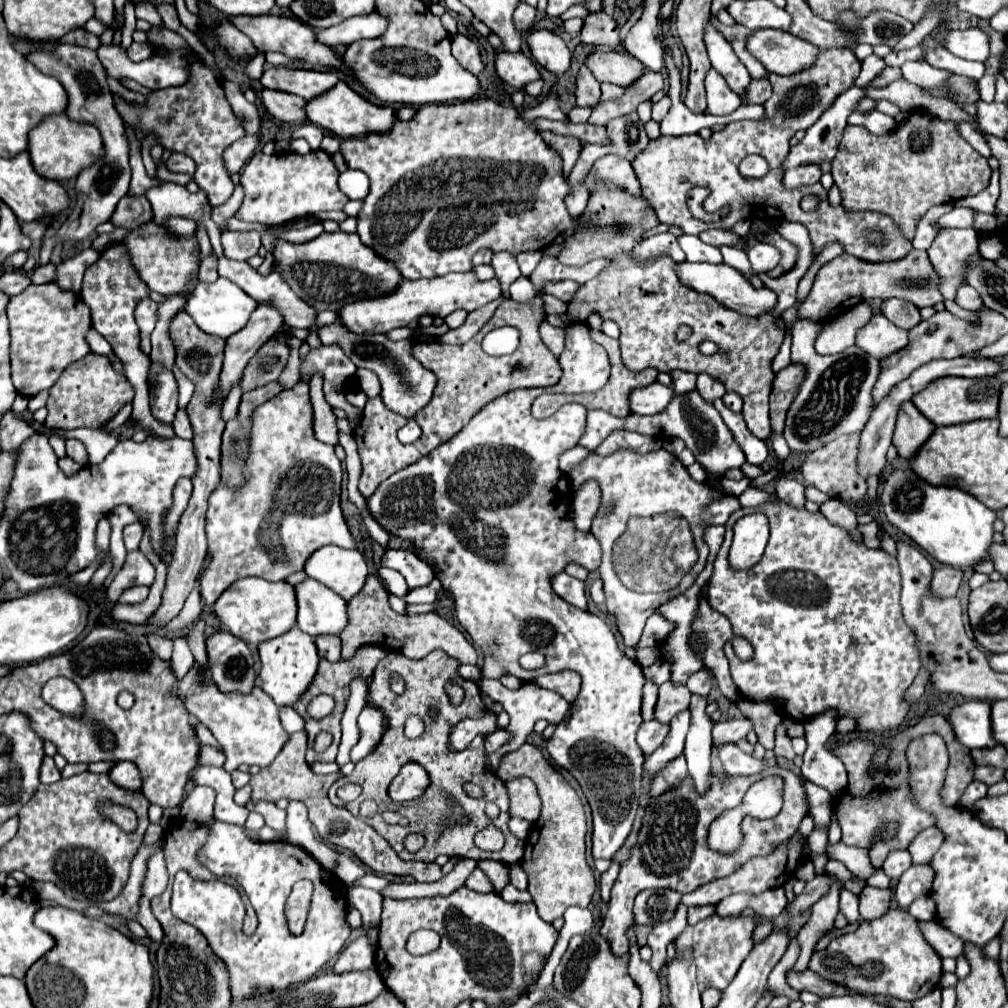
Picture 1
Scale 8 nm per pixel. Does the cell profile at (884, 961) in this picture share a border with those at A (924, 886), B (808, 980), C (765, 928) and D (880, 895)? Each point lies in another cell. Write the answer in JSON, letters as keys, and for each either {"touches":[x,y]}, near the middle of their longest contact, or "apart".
{"A":{"touches":[900,907]},"B":{"touches":[834,981]},"C":"apart","D":{"touches":[877,917]}}

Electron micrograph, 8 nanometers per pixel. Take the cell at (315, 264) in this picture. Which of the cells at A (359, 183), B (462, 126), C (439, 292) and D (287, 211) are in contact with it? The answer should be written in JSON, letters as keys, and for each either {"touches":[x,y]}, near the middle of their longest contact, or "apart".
{"A":"apart","B":{"touches":[380,255]},"C":{"touches":[371,297]},"D":"apart"}

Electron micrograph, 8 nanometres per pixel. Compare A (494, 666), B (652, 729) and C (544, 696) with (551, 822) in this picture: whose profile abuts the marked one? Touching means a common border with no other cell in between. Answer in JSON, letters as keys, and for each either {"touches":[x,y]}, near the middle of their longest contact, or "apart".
{"A":{"touches":[548,757]},"B":"apart","C":{"touches":[506,754]}}

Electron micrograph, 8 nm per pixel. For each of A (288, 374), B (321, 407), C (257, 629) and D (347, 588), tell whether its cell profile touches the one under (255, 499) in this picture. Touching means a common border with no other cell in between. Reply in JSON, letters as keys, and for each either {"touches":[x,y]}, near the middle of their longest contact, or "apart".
{"A":{"touches":[291,388]},"B":{"touches":[313,420]},"C":{"touches":[245,577]},"D":{"touches":[327,545]}}

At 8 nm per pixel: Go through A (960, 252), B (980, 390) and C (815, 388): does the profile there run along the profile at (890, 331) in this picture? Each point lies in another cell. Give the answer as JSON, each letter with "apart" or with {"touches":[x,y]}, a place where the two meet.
{"A":"apart","B":"apart","C":{"touches":[867,352]}}

